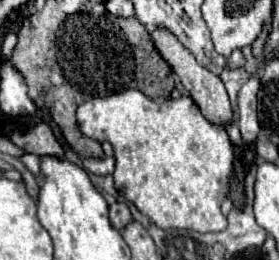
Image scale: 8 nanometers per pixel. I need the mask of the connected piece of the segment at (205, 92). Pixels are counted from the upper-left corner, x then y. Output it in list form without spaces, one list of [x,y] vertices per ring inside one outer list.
[[[158,26],[158,28],[154,28],[154,30],[150,32],[150,38],[152,38],[156,50],[160,52],[160,56],[168,62],[168,66],[176,72],[176,76],[180,78],[180,82],[184,84],[184,88],[190,92],[190,96],[194,98],[194,102],[198,104],[198,108],[202,110],[202,114],[204,114],[210,122],[226,124],[226,122],[232,118],[232,108],[230,108],[230,100],[228,100],[228,94],[226,94],[226,88],[224,88],[222,80],[220,80],[216,74],[212,74],[212,72],[208,72],[206,68],[202,68],[202,66],[196,62],[196,58],[190,54],[190,50],[186,50],[186,48],[182,46],[182,42],[178,42],[178,38],[176,38],[170,30]]]

